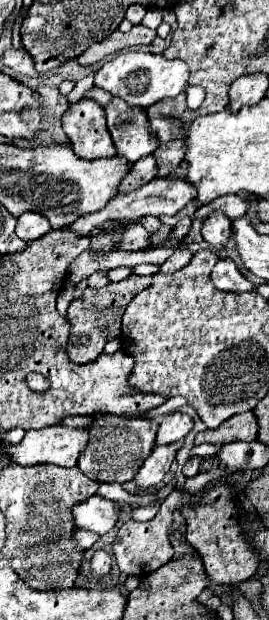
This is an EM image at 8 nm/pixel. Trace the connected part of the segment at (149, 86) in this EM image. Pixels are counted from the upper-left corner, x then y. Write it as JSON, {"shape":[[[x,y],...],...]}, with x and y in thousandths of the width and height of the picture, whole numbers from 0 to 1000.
{"shape":[[[491,82],[491,85],[446,85],[416,98],[387,102],[357,118],[349,118],[349,140],[372,140],[424,156],[461,160],[476,169],[550,176],[558,169],[654,156],[699,140],[699,105],[669,95],[617,95],[610,89],[572,89],[572,85],[535,85],[535,82]]]}

